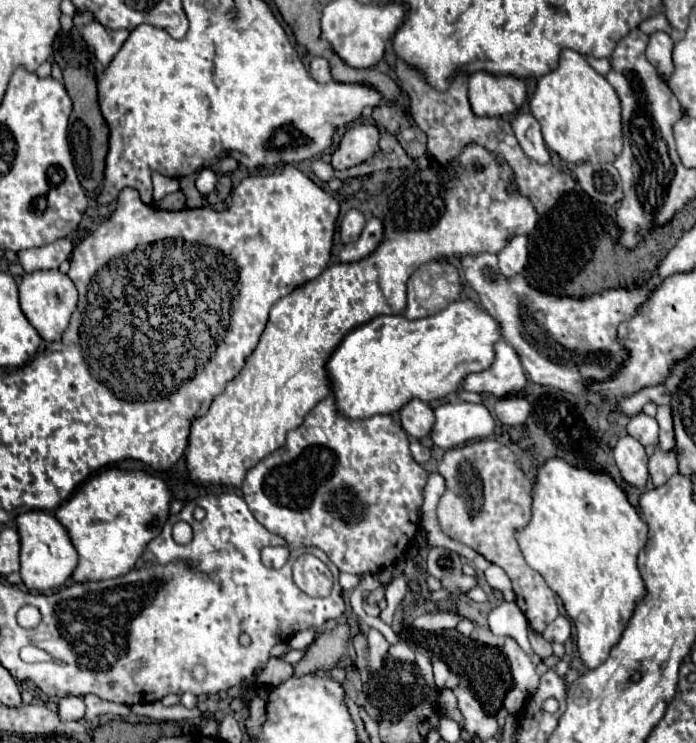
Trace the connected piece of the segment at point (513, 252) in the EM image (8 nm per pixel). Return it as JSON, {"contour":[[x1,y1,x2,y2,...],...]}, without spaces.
{"contour":[[519,235,519,237,513,237,509,241,509,245,499,253,499,267,501,267,501,273,511,279,519,273,523,273,525,265,527,265,527,237]]}

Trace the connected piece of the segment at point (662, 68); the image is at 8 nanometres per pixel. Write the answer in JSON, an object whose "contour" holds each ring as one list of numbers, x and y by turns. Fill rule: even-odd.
{"contour":[[663,31,651,33,645,55,647,55,649,63,653,63,653,67,659,71,659,75,665,81,669,81,669,75,673,75,671,53,673,53,673,41,671,41,671,37,667,33,663,33]]}

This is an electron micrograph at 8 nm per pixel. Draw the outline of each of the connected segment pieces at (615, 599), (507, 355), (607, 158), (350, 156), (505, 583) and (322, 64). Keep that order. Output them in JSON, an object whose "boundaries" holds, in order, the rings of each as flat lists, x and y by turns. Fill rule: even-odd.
{"boundaries":[[[555,457,541,469,533,487,533,517,529,525,517,531,517,541,529,567,533,567,547,585,561,597,567,615,577,629,577,651,587,669,599,667,611,647,621,639,637,603,645,597,647,589,637,569,637,555,645,547,647,527,635,507,627,501,625,493,605,473,593,473,581,467,571,467,567,461]],[[503,339,495,343,495,361,489,369,471,373,463,379,465,391,475,393,491,393,495,397,507,397,523,391,527,383,523,365,515,349]],[[563,49,559,67,537,81,531,113,543,129,543,139,567,163,613,163,621,153,621,101,609,81,599,75,583,55]],[[355,123,345,129,337,149,333,151,333,169,349,169,353,165,365,163,379,153,379,129,375,125]],[[489,565,489,569,485,571,485,579,487,583,493,587,493,589,499,589,505,597,505,601,515,601,515,593,511,589,511,581,509,577,505,575,505,571,497,565]],[[315,57,315,59,311,61,309,73,311,73,311,77,313,77,317,83,329,83,329,81,331,81,329,63,327,63,323,57]]]}

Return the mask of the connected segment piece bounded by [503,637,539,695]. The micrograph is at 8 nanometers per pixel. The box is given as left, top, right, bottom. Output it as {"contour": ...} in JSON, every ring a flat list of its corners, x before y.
{"contour":[[511,637,505,639,503,653,509,659,515,685,525,695,533,695,533,691,537,691,537,687,539,687,539,675,535,671,535,665,529,661,529,657,523,653,523,649]]}

